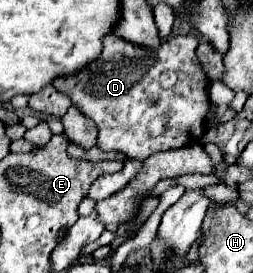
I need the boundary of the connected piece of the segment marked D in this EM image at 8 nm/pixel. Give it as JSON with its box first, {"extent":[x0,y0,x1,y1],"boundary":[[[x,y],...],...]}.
{"extent":[53,34,211,160],"boundary":[[[117,34],[105,36],[103,42],[103,52],[97,60],[77,76],[53,82],[59,92],[71,98],[73,106],[97,124],[97,146],[101,150],[147,160],[155,152],[193,144],[205,134],[211,98],[209,78],[195,56],[197,38],[175,36],[161,44],[157,52],[135,46]]]}

